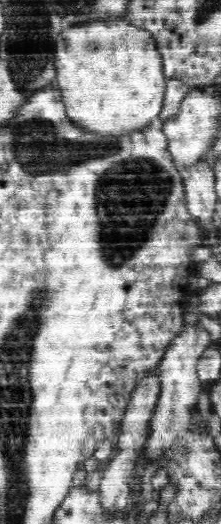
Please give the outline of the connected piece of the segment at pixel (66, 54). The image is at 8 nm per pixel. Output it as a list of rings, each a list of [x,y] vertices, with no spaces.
[[[126,18],[93,19],[89,23],[82,23],[82,26],[67,26],[59,36],[59,45],[55,50],[56,76],[54,86],[58,88],[62,95],[62,102],[65,105],[67,117],[78,127],[90,131],[98,132],[99,135],[130,135],[134,131],[141,131],[150,126],[150,122],[161,114],[166,92],[166,75],[162,66],[160,56],[154,38],[144,29],[140,29],[128,21]]]

